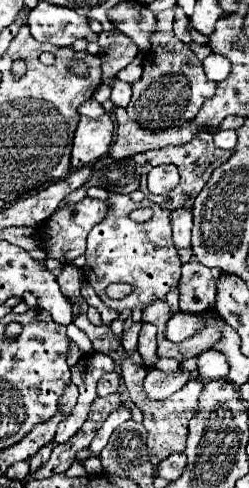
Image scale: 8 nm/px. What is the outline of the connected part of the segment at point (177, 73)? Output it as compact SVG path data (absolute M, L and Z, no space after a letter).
M172 31L154 33L152 49L144 59L142 77L132 83L132 101L126 107L128 115L144 129L168 129L192 121L200 111L206 97L212 97L216 83L206 79L202 61L192 53L192 49L182 43Z

